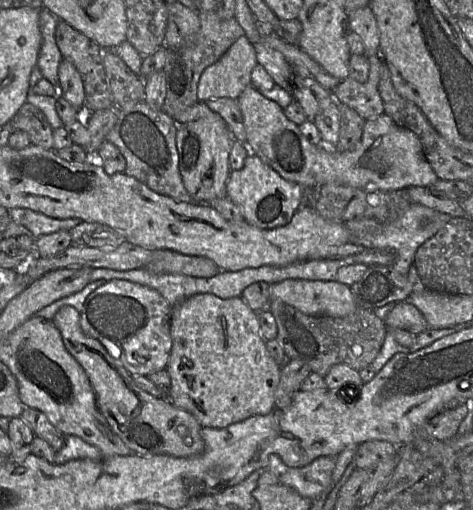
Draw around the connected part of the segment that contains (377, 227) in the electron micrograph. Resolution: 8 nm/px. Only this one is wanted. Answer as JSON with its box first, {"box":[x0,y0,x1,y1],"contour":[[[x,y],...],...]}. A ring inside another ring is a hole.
{"box":[345,204,452,275],"contour":[[[411,204],[404,214],[389,224],[381,224],[372,219],[355,219],[345,223],[354,236],[354,243],[365,248],[390,248],[397,253],[397,258],[391,268],[396,272],[407,275],[414,263],[417,249],[441,230],[452,217],[420,204]]]}

